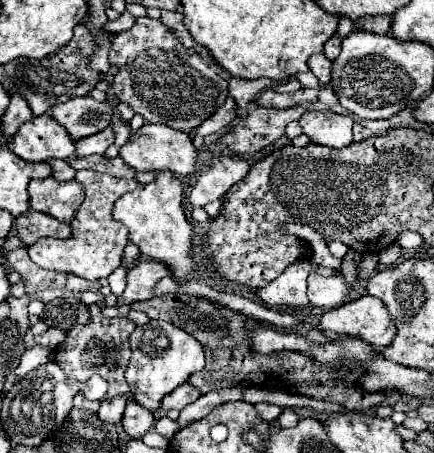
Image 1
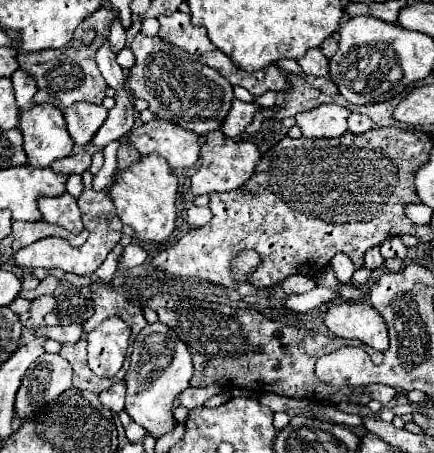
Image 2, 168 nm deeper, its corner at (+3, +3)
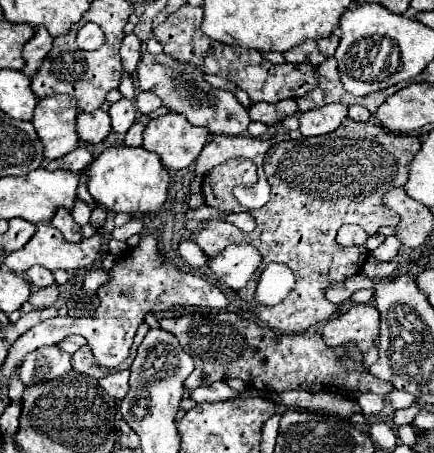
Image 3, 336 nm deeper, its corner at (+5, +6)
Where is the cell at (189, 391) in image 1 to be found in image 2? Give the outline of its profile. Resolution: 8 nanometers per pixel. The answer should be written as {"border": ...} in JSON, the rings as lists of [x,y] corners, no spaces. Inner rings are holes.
{"border":[[[190,386],[190,388],[186,388],[184,392],[180,392],[178,404],[184,406],[184,408],[188,408],[188,410],[192,410],[192,408],[202,406],[210,396],[214,396],[214,394],[218,394],[218,392],[222,392],[220,386],[206,386],[206,388],[192,388],[192,386]]]}

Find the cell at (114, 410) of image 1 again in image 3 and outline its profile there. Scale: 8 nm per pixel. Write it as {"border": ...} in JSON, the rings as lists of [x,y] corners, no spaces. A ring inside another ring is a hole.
{"border":[[[126,369],[126,371],[116,371],[116,373],[110,373],[110,375],[104,375],[102,379],[100,379],[100,385],[102,385],[102,389],[110,395],[110,397],[114,397],[116,401],[120,401],[120,399],[124,399],[126,397],[126,393],[128,393],[128,377],[130,377],[130,369]]]}

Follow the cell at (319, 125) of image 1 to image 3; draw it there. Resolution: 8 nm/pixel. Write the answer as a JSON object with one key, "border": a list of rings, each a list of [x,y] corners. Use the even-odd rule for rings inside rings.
{"border":[[[330,103],[324,107],[316,107],[312,111],[300,113],[300,131],[304,137],[310,135],[324,135],[334,131],[344,119],[348,117],[348,109],[338,103]]]}

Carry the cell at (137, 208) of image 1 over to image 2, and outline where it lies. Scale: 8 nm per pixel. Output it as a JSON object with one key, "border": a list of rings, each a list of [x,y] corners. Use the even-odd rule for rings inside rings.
{"border":[[[160,156],[140,158],[132,168],[114,176],[114,186],[110,196],[116,206],[116,214],[122,224],[134,228],[140,242],[162,244],[166,242],[176,228],[176,190],[178,178],[172,174],[168,162]]]}

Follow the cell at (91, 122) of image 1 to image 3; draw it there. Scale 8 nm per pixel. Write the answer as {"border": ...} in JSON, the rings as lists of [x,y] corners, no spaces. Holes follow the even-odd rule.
{"border":[[[102,109],[94,113],[80,113],[78,115],[78,135],[86,143],[100,143],[112,131],[110,115]]]}

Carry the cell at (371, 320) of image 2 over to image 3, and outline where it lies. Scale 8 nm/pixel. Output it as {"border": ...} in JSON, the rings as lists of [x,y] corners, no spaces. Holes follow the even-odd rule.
{"border":[[[372,303],[352,305],[344,315],[330,319],[324,325],[324,343],[330,347],[344,347],[346,343],[354,343],[364,355],[364,365],[374,365],[378,357],[378,319],[380,313]]]}

